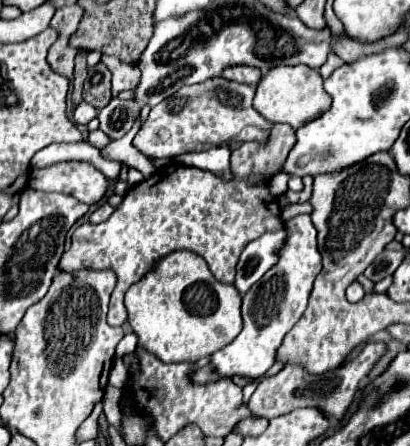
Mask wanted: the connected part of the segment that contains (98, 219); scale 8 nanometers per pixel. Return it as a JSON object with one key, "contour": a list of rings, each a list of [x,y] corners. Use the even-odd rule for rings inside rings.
{"contour":[[[104,203],[104,205],[100,205],[94,213],[90,213],[90,223],[102,223],[102,221],[106,221],[112,213],[114,213],[114,207],[108,205],[108,203]]]}

